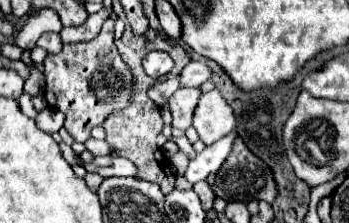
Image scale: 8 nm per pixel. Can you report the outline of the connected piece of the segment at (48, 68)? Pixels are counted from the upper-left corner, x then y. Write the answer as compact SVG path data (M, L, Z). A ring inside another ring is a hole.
M113 19L103 23L103 29L95 39L87 43L71 43L65 45L61 53L47 55L43 67L45 99L65 115L65 129L77 143L85 143L91 137L91 129L103 125L107 115L127 107L135 93L131 69L123 63L113 43Z

